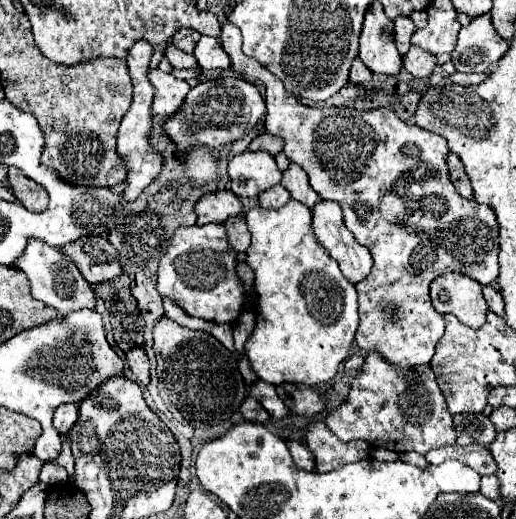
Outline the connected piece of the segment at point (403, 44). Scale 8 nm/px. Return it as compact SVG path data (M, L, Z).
M398 17L394 21L394 25L396 25L396 35L394 35L396 47L398 47L400 55L406 55L410 49L410 37L416 31L416 25L410 21L410 17Z

